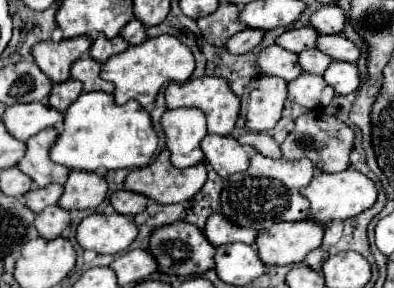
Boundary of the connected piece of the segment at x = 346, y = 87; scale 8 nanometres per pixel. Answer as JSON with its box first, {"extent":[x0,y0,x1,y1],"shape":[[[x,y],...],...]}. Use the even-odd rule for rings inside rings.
{"extent":[324,62,360,94],"shape":[[[332,62],[324,72],[324,80],[334,86],[338,94],[352,94],[360,88],[358,66],[350,62]]]}

